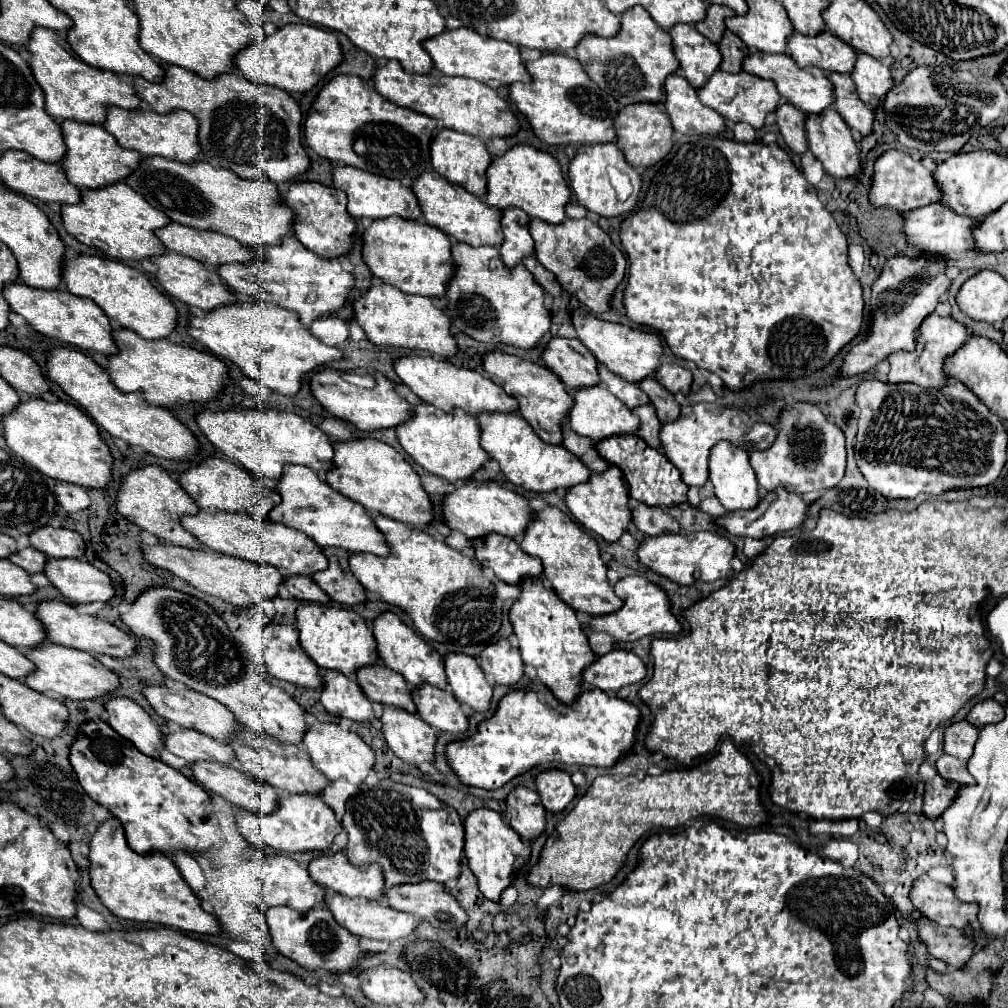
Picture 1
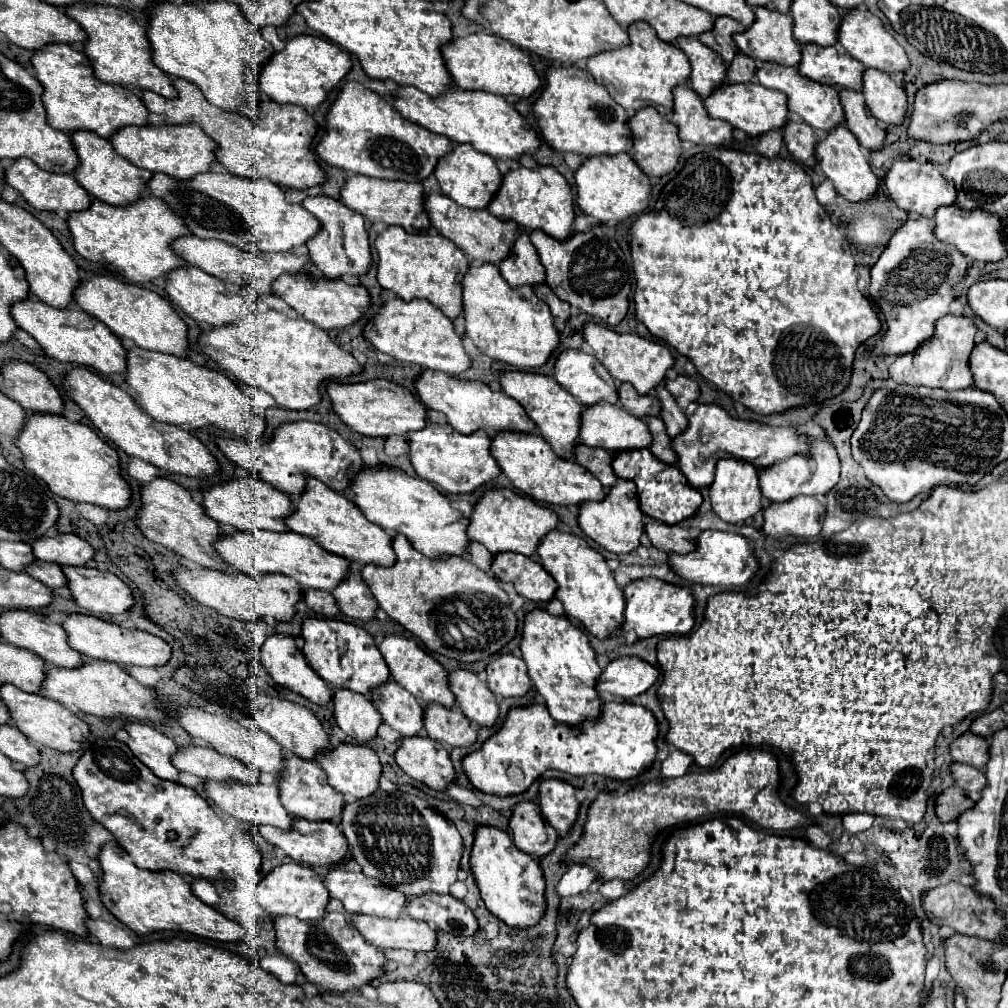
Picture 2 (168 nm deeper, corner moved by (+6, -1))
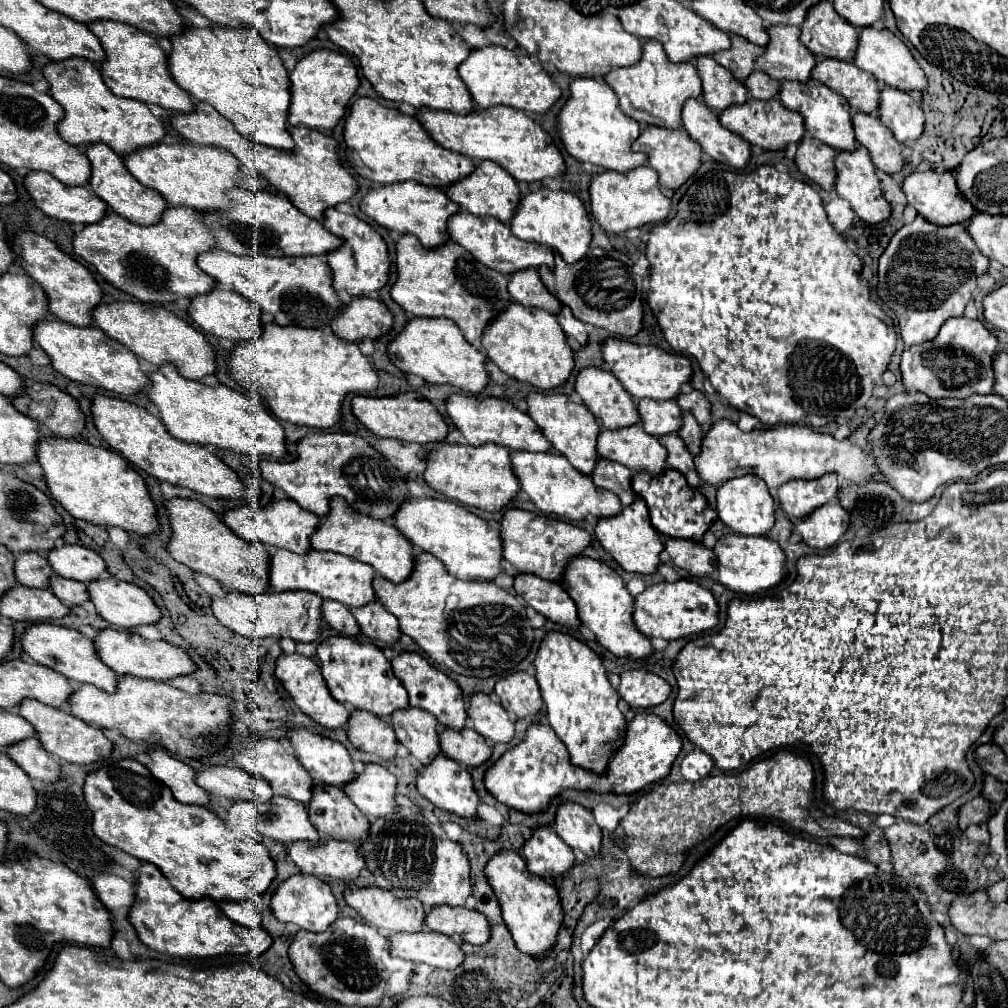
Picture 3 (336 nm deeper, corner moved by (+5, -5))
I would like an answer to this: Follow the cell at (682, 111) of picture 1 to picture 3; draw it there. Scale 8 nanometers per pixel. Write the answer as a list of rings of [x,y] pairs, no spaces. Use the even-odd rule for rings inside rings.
[[[687,100],[683,106],[683,126],[715,162],[733,166],[737,170],[743,170],[749,164],[751,144],[723,128],[719,114],[707,108],[703,100]]]

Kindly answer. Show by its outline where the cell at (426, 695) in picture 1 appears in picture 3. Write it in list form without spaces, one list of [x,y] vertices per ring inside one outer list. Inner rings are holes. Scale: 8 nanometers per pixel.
[[[465,728],[461,732],[455,730],[443,730],[441,734],[441,752],[467,766],[467,768],[475,768],[485,764],[491,758],[491,746],[483,740],[483,736],[479,736],[479,732]]]

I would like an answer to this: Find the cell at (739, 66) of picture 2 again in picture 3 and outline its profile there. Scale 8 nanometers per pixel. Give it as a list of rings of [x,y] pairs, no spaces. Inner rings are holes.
[[[755,70],[747,80],[745,80],[745,86],[749,90],[749,96],[755,98],[755,100],[771,100],[779,94],[779,88],[781,88],[781,82],[769,78],[767,74]]]

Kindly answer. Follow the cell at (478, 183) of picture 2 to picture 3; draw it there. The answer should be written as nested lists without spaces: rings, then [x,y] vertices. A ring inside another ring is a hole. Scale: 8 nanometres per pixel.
[[[489,160],[481,162],[473,174],[455,182],[455,186],[451,184],[447,188],[447,196],[451,200],[455,200],[459,206],[463,206],[463,210],[467,210],[475,216],[493,216],[501,222],[509,222],[521,202],[521,192],[517,188],[515,178],[511,178],[509,172],[503,170],[499,164],[489,162]]]

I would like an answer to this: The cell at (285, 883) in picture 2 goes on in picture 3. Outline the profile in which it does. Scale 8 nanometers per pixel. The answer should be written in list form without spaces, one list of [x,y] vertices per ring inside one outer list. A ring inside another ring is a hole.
[[[295,874],[295,876],[287,878],[285,882],[281,882],[271,900],[271,908],[273,908],[273,914],[281,922],[293,922],[307,932],[325,932],[339,916],[337,900],[329,888],[329,884],[311,874]]]

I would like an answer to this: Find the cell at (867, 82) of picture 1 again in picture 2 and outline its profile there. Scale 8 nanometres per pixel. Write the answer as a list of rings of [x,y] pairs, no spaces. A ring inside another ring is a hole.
[[[866,68],[862,76],[862,94],[872,116],[884,124],[900,124],[906,114],[906,94],[886,72]]]

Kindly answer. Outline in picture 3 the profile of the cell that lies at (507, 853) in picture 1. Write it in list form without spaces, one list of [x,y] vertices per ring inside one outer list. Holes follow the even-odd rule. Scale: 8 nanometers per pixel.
[[[499,852],[485,868],[485,876],[501,904],[503,920],[513,934],[517,948],[537,960],[551,956],[557,944],[557,932],[563,924],[563,906],[557,888],[527,870],[525,860],[517,852]]]

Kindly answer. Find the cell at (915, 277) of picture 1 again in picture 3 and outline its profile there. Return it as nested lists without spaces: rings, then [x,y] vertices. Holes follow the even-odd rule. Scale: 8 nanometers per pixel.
[[[917,216],[911,224],[905,224],[901,230],[895,232],[889,246],[881,254],[877,294],[881,300],[887,300],[885,304],[897,314],[905,346],[925,344],[937,336],[937,332],[945,320],[949,320],[953,316],[963,316],[965,306],[973,300],[977,276],[987,274],[987,270],[989,270],[989,258],[979,252],[973,238],[969,236],[965,224],[937,226],[937,224],[931,224],[929,220],[925,220],[923,216]]]

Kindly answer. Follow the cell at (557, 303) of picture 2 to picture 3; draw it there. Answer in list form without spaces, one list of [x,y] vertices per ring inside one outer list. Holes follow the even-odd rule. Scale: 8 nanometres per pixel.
[[[563,306],[563,310],[559,312],[557,320],[559,320],[561,328],[565,330],[565,334],[567,334],[569,338],[577,340],[581,346],[585,346],[585,344],[587,344],[587,336],[589,336],[587,326],[585,326],[581,320],[577,320],[577,318],[571,314],[571,308]]]

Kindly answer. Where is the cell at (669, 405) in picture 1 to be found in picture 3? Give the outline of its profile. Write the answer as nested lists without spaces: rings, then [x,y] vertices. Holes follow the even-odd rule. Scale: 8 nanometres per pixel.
[[[683,412],[683,428],[677,432],[679,438],[687,444],[687,448],[691,450],[693,456],[697,456],[701,452],[701,440],[703,440],[703,428],[697,424],[697,420],[689,414]]]

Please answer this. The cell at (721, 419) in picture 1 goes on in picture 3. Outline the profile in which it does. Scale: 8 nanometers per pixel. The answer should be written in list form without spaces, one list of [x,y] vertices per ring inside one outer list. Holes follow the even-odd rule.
[[[717,420],[703,438],[701,454],[695,466],[703,482],[723,484],[731,478],[753,474],[759,476],[769,490],[777,490],[787,480],[815,480],[825,474],[837,474],[849,484],[867,486],[879,474],[875,456],[861,450],[851,440],[835,440],[831,434],[813,432],[807,426],[779,426],[773,430],[741,432],[731,420]]]

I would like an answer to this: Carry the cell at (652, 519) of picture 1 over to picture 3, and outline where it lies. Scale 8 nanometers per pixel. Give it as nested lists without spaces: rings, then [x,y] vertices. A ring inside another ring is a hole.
[[[667,538],[665,550],[669,552],[675,566],[687,570],[697,580],[715,574],[715,568],[717,568],[715,552],[705,548],[703,544],[695,544],[693,540],[671,540],[671,538]]]

